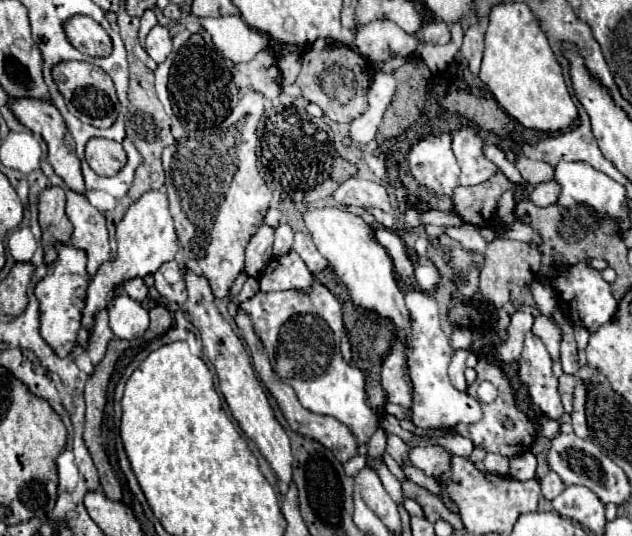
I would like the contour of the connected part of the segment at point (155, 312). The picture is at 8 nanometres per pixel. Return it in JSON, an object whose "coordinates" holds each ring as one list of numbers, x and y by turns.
{"coordinates":[[163,305,153,307,153,309,149,311,149,315,151,315,151,323,159,323,159,335,163,335,165,331,171,329,173,317,171,317,171,313,169,313]]}

